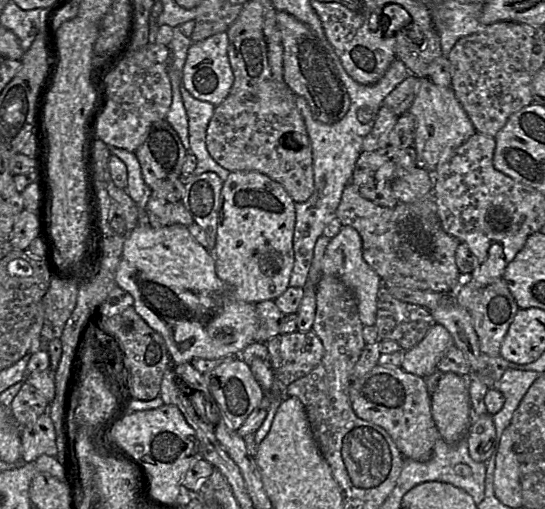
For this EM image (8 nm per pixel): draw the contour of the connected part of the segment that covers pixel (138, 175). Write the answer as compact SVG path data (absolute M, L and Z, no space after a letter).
M108 146L112 155L119 157L127 167L128 178L125 188L128 195L141 207L144 213L144 205L150 195L150 187L145 183L139 160L135 152L114 146Z

